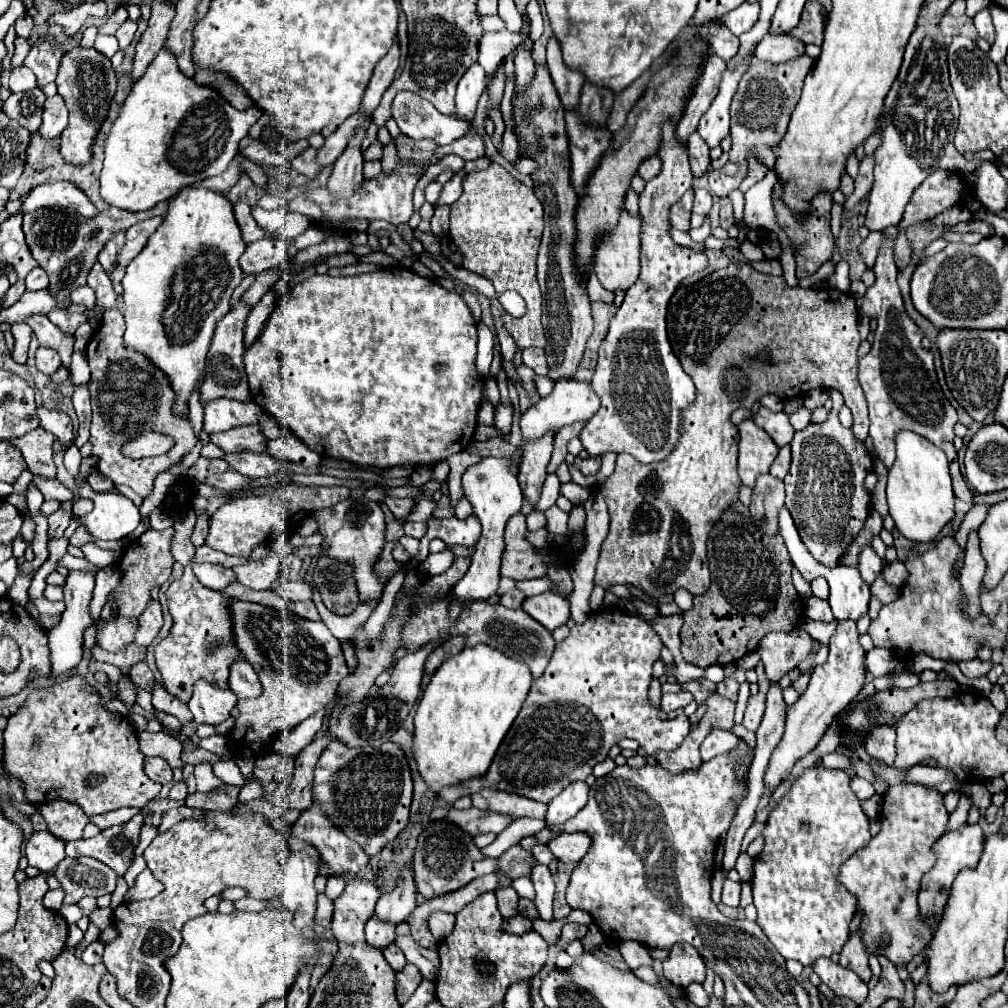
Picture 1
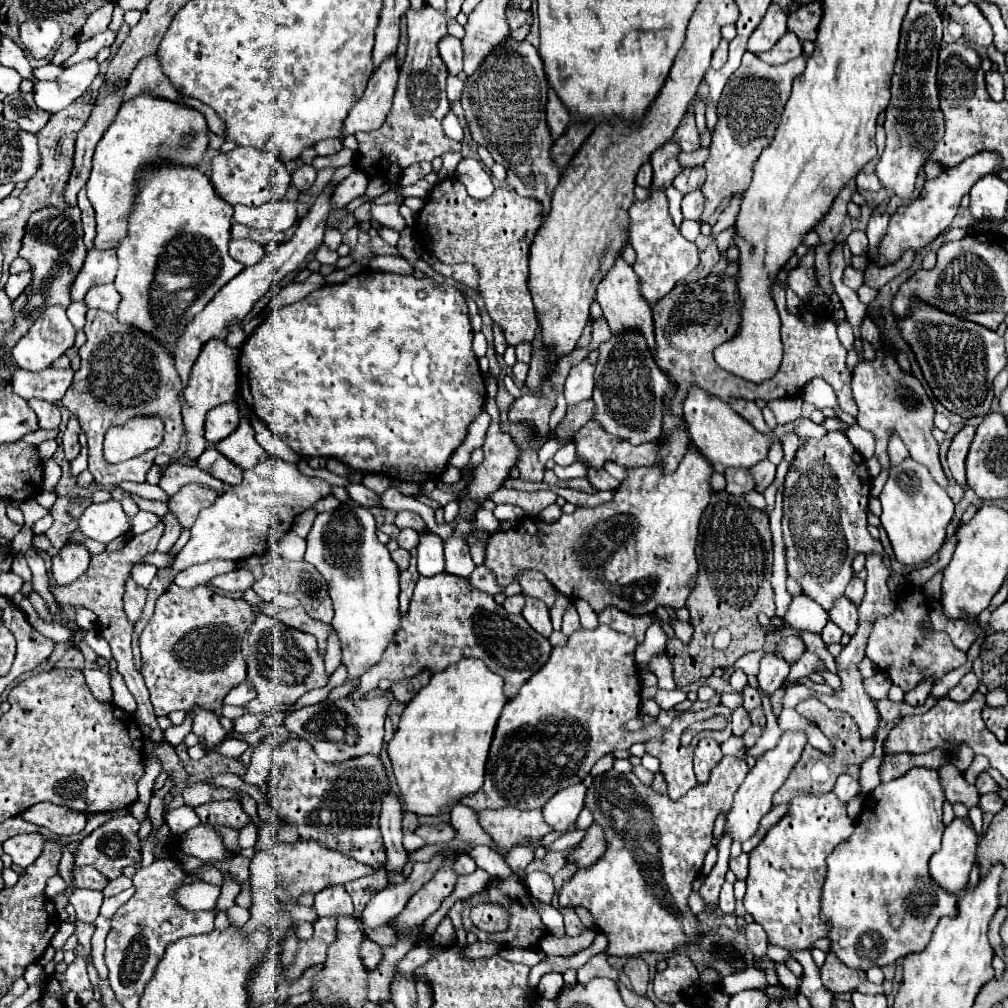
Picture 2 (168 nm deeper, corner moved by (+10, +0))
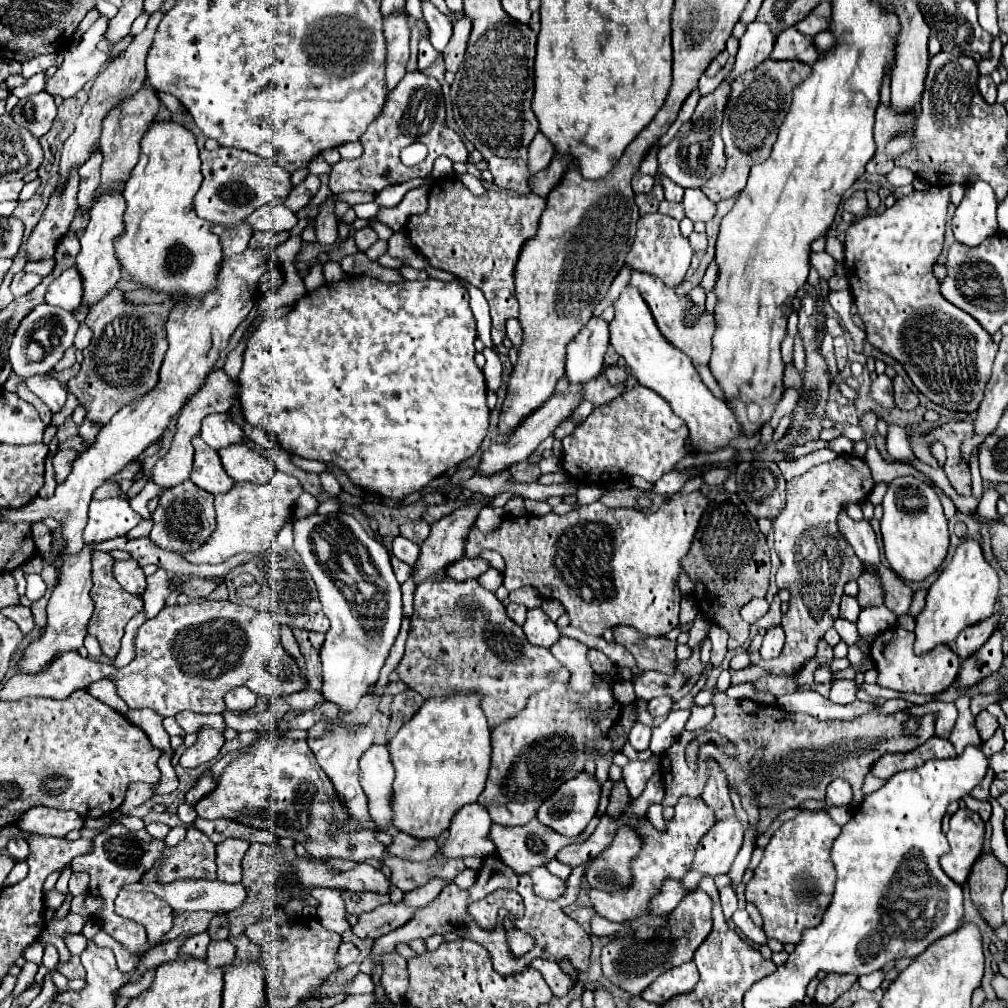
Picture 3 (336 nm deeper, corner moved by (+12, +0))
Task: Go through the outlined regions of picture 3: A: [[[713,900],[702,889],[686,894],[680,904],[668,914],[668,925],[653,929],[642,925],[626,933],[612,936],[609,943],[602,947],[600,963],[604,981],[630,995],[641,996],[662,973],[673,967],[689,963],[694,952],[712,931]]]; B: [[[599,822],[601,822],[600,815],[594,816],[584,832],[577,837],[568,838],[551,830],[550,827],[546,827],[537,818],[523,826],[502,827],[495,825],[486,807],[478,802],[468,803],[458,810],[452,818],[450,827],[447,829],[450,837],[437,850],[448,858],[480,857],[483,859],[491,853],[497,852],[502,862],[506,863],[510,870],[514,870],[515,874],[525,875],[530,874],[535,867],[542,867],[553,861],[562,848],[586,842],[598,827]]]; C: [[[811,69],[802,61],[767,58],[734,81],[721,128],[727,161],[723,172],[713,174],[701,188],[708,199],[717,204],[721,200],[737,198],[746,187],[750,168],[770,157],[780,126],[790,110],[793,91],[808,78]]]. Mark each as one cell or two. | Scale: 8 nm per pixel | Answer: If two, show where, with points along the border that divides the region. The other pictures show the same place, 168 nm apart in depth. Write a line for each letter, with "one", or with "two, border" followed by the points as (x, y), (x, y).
A: one
B: two, border (492, 823), (489, 830), (489, 838), (496, 851)
C: one

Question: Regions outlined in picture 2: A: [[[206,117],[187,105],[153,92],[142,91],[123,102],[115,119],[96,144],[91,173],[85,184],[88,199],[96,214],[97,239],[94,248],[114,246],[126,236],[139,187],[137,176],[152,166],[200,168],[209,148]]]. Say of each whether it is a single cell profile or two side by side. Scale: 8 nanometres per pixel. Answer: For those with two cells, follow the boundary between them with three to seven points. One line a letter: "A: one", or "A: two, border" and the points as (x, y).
A: one

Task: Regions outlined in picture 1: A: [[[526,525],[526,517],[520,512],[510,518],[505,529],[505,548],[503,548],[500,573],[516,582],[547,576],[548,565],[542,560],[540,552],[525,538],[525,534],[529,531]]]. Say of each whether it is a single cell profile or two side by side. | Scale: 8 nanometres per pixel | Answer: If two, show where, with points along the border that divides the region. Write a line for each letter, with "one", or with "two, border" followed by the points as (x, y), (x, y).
A: one

